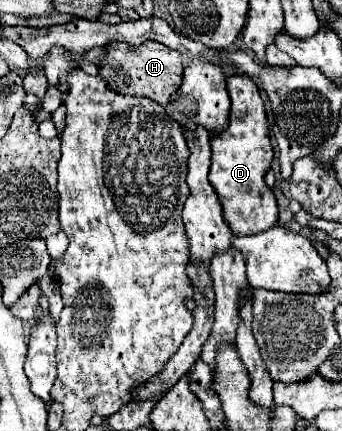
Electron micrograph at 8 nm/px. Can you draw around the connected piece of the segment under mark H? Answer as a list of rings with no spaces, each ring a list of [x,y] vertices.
[[[110,42],[105,46],[107,53],[114,54],[115,51],[120,52],[120,58],[107,59],[106,54],[98,64],[98,74],[104,78],[104,82],[108,84],[108,88],[112,88],[118,94],[130,94],[130,96],[142,96],[142,98],[150,98],[156,104],[166,106],[170,102],[170,96],[180,88],[180,80],[182,80],[182,56],[176,50],[166,48],[160,42],[144,42],[140,48],[130,48],[125,42]]]

